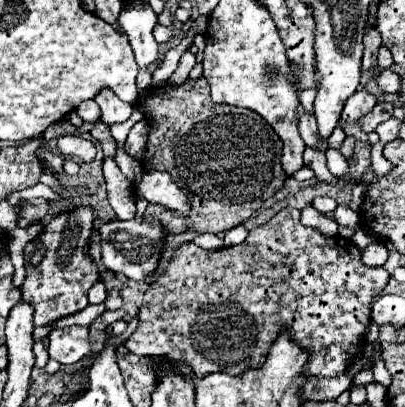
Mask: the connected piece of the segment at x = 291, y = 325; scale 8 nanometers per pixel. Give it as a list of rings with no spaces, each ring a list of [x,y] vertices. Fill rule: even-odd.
[[[283,208],[267,224],[251,230],[249,236],[247,236],[247,240],[241,242],[241,244],[237,244],[237,246],[229,246],[229,248],[221,248],[221,250],[203,250],[203,248],[199,248],[195,244],[183,244],[179,250],[175,250],[175,254],[173,254],[173,258],[171,258],[169,268],[165,270],[165,274],[157,276],[151,282],[149,290],[145,292],[143,302],[141,302],[141,310],[139,310],[139,328],[135,330],[135,334],[131,336],[131,340],[127,340],[125,348],[129,352],[133,352],[133,354],[139,354],[139,356],[155,354],[155,356],[167,356],[169,360],[175,360],[179,364],[187,364],[197,378],[203,378],[203,376],[213,374],[213,372],[227,372],[231,376],[241,376],[247,370],[259,368],[265,362],[271,344],[277,340],[281,328],[285,328],[289,332],[291,340],[297,342],[303,350],[309,352],[307,366],[303,368],[305,376],[339,376],[357,358],[363,356],[363,350],[365,350],[365,330],[367,330],[367,326],[371,322],[371,304],[373,304],[373,298],[377,298],[383,292],[383,288],[387,286],[387,282],[389,282],[387,270],[385,268],[365,266],[361,262],[359,248],[351,240],[341,238],[341,236],[323,236],[315,228],[307,228],[307,226],[303,226],[299,222],[299,210],[295,210],[295,208]]]

